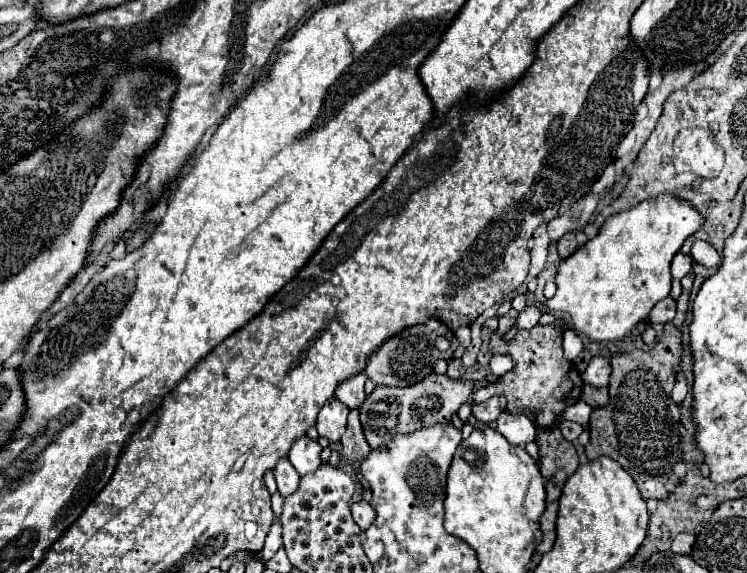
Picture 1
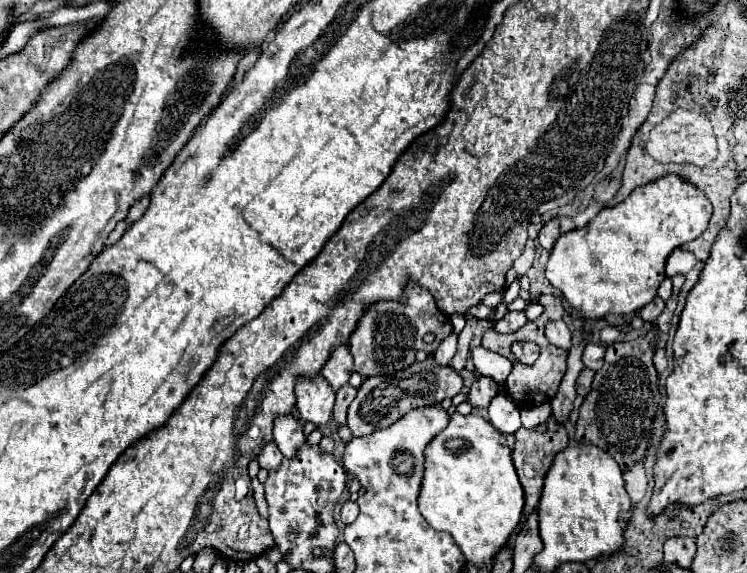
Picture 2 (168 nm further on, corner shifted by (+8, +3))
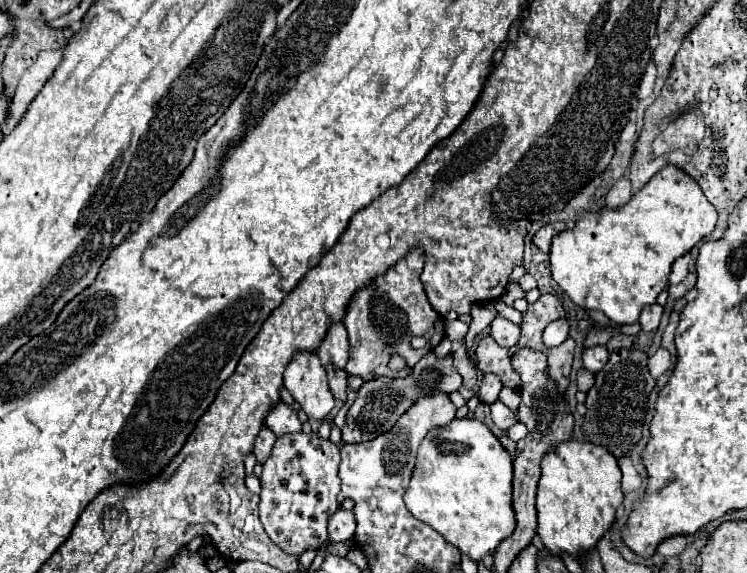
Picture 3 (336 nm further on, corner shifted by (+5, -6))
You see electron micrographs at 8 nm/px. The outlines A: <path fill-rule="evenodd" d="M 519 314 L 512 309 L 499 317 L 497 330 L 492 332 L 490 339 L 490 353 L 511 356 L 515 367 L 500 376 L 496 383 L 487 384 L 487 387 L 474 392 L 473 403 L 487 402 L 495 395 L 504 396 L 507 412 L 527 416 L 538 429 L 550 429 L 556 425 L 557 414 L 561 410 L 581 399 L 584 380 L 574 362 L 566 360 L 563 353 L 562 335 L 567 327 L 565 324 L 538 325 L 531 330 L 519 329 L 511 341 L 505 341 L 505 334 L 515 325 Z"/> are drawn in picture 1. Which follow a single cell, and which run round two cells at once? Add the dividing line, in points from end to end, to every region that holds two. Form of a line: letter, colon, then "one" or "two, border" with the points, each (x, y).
A: one

